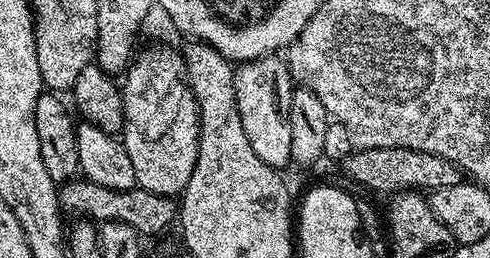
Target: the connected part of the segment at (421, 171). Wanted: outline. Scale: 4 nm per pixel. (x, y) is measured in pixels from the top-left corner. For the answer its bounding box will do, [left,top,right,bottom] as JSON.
[342,147,463,195]

